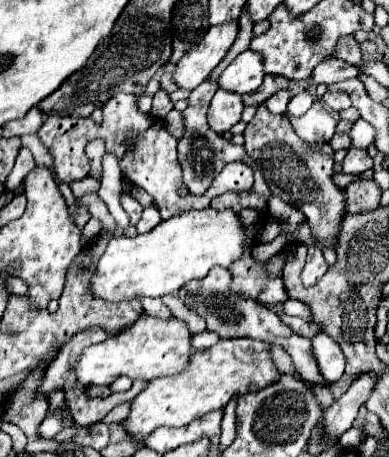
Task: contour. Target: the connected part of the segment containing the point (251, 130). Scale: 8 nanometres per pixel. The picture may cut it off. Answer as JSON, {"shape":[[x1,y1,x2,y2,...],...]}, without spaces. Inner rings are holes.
{"shape":[[262,103,258,107,254,119,248,123,248,127,244,131,244,149,248,149,248,155,260,165,272,193,282,197,286,203,294,205,296,209,300,209,306,215,312,237,324,247,336,247,340,223,342,223,346,213,344,213,344,189,340,189,332,179,332,175,334,175,334,151,332,151,332,147,330,145,316,145,316,149,308,149,308,145,304,145,304,141,300,141,300,137,294,133,288,117,268,113,266,105]]}

